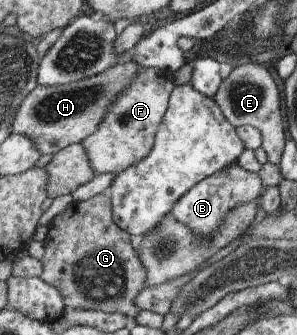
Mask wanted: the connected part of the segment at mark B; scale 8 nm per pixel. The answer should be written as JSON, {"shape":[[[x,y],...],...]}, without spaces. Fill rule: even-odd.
{"shape":[[[236,161],[190,188],[177,200],[171,212],[181,223],[188,225],[192,230],[196,229],[199,237],[209,239],[209,234],[219,227],[223,217],[230,209],[241,203],[255,202],[261,190],[262,184],[259,175],[247,172]]]}

